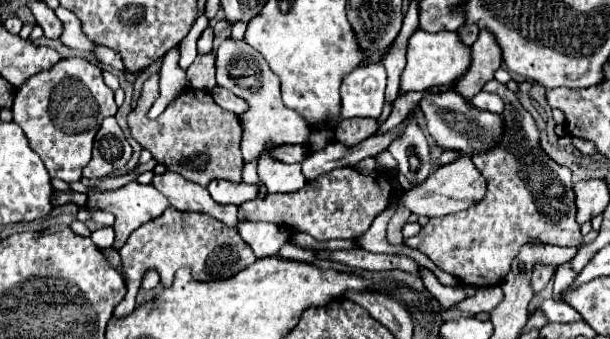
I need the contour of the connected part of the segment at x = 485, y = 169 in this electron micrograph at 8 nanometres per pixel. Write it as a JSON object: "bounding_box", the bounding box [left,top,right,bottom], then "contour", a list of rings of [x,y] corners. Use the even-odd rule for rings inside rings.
{"bounding_box":[404,79,584,287],"contour":[[[492,79],[484,85],[484,91],[500,95],[506,103],[502,113],[504,137],[500,145],[472,157],[472,163],[488,185],[484,199],[466,211],[430,219],[418,235],[404,239],[404,245],[424,253],[442,271],[458,277],[460,283],[470,287],[500,285],[512,259],[518,255],[518,249],[526,243],[580,247],[584,241],[580,225],[576,223],[572,171],[554,163],[540,149],[538,127],[532,115],[520,105],[516,95],[506,89],[506,85]],[[506,125],[530,125],[530,129],[522,129],[522,133],[530,133],[530,137],[522,137],[522,141],[506,141]]]}

